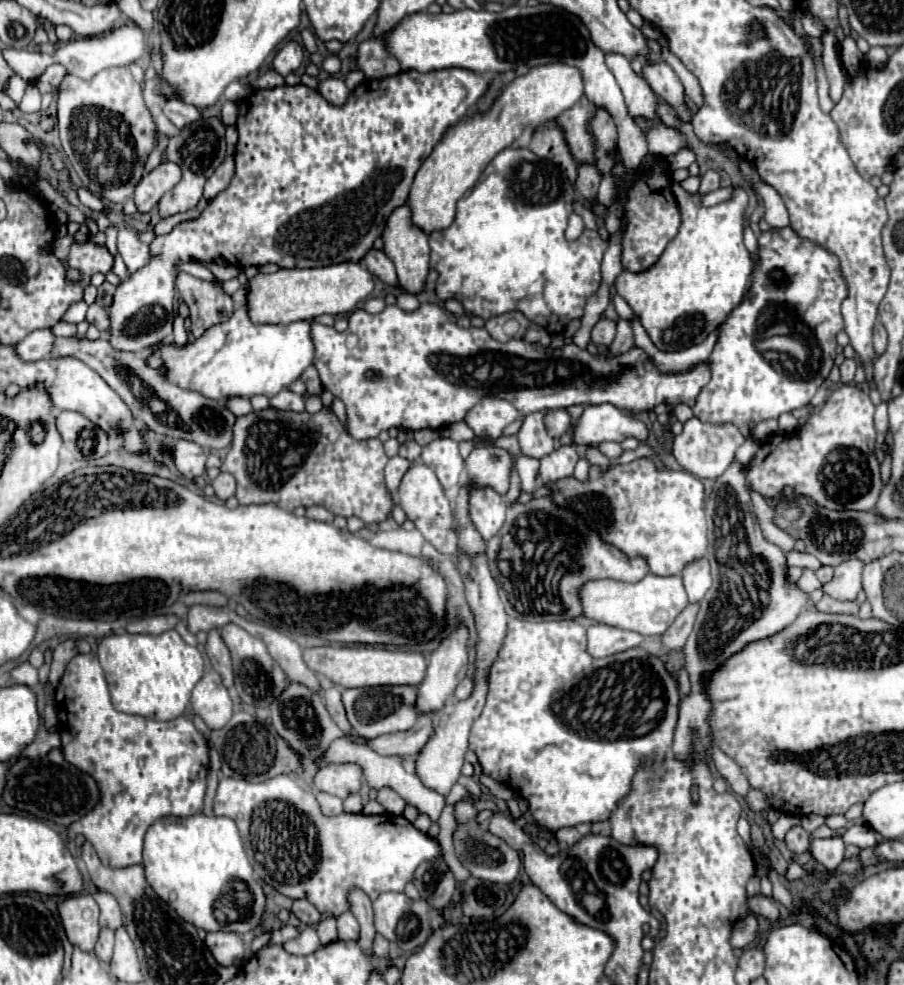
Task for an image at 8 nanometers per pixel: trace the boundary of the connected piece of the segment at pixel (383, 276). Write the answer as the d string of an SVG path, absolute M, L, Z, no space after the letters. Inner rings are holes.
M370 249L370 251L366 253L366 257L362 259L362 263L364 263L364 267L366 267L374 277L378 277L382 283L392 285L392 287L400 287L400 285L398 285L398 277L396 277L394 263L384 255L384 251Z

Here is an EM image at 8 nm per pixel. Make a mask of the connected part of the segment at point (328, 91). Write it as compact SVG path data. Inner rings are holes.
M326 77L324 81L320 81L318 93L320 93L328 103L332 103L332 105L344 105L346 99L348 99L348 95L350 95L348 87L346 87L344 81L338 79L338 77Z

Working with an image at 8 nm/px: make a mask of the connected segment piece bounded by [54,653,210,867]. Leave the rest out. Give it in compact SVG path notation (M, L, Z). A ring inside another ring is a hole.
M96 653L76 655L56 687L54 693L58 721L60 721L60 737L62 737L62 753L70 765L90 773L100 789L100 801L86 817L74 821L68 827L68 837L74 839L78 833L86 837L96 849L100 861L108 867L128 867L142 863L142 841L146 829L160 817L188 817L202 813L204 793L206 793L206 777L210 757L208 757L208 741L194 727L194 723L180 715L172 721L154 721L138 715L126 715L112 707L108 683L104 679L104 671L98 663Z

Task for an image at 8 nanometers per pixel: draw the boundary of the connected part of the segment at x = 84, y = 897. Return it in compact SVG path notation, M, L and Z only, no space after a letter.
M88 893L72 895L58 905L58 913L68 941L72 945L78 945L82 951L92 951L100 933L100 911L94 897Z

